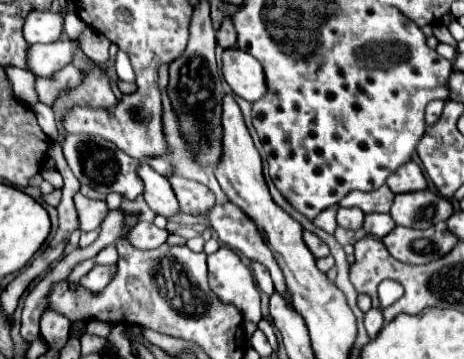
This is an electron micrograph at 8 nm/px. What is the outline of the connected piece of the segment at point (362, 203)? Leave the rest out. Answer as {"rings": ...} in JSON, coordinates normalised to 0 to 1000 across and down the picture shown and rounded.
{"rings":[[[823,515],[819,526],[806,526],[797,538],[776,538],[776,532],[759,532],[750,549],[741,549],[733,560],[733,571],[741,577],[772,577],[784,593],[836,593],[841,571],[845,571],[849,538]]]}

